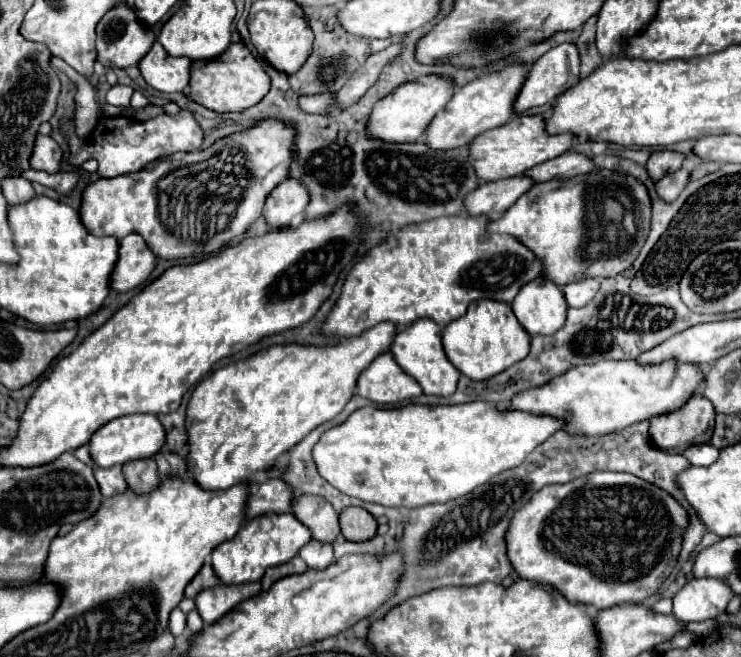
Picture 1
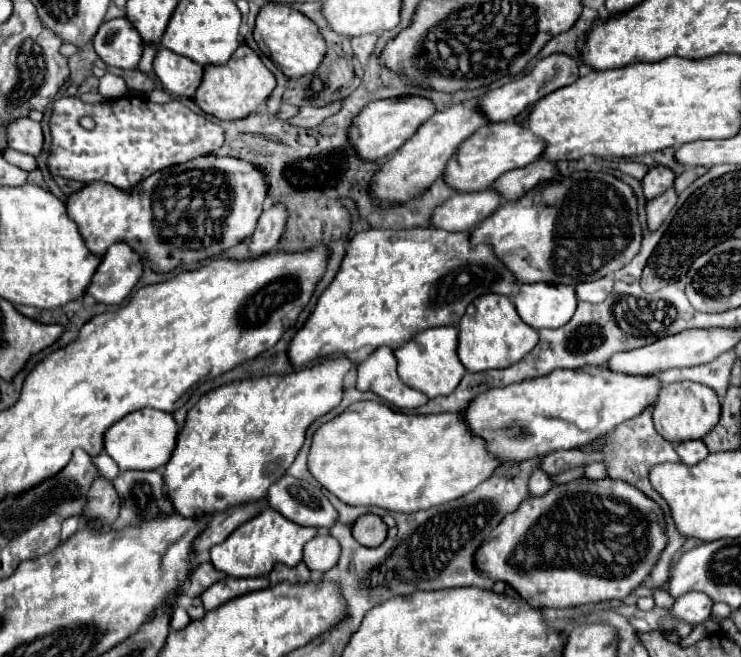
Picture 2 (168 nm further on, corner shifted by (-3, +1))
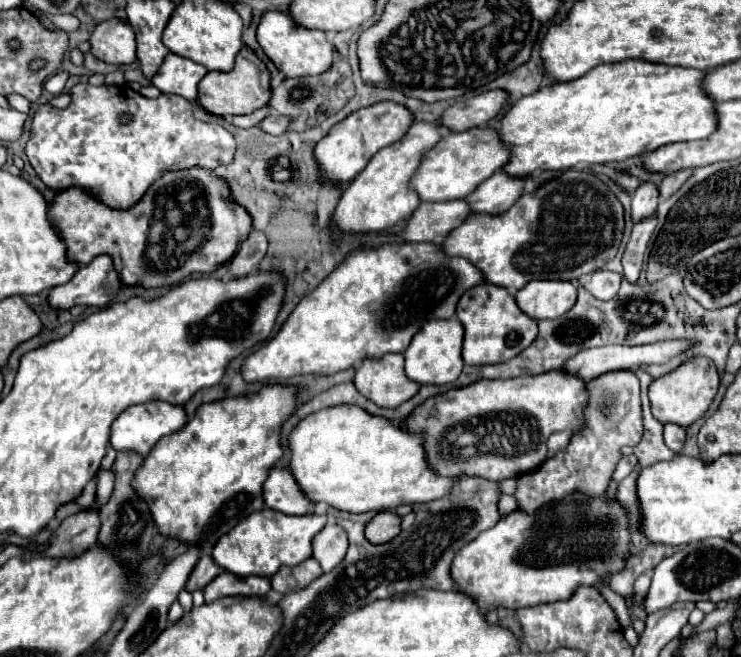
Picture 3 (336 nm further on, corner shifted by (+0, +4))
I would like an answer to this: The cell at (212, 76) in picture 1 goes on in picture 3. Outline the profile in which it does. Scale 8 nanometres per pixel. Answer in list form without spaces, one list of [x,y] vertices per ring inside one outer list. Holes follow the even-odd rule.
[[[242,46],[242,50],[236,56],[236,66],[230,72],[218,72],[218,70],[216,72],[208,72],[204,76],[204,80],[200,82],[200,86],[198,86],[198,102],[200,102],[200,106],[204,110],[208,110],[210,114],[216,114],[216,116],[250,114],[250,112],[262,108],[268,100],[270,100],[270,72],[268,72],[266,64],[248,46]]]

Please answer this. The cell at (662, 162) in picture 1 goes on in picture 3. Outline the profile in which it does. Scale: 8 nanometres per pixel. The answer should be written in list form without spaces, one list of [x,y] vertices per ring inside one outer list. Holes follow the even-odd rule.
[[[642,182],[634,196],[632,196],[632,220],[642,220],[646,216],[652,216],[658,208],[658,186],[654,182]]]

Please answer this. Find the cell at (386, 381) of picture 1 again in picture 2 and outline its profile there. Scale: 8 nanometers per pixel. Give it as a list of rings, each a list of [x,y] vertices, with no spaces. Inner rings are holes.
[[[379,347],[357,367],[357,389],[373,391],[399,409],[415,409],[429,397],[405,383],[397,375],[397,359],[389,347]]]

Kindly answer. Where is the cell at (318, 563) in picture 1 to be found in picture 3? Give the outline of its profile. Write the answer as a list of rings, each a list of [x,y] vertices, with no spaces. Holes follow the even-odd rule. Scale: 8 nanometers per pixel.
[[[326,524],[312,540],[312,558],[322,566],[322,572],[330,572],[346,556],[348,538],[336,524]]]

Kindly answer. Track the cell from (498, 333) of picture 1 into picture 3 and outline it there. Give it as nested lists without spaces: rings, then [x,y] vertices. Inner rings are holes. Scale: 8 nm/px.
[[[486,282],[464,292],[464,296],[458,302],[456,316],[464,326],[462,358],[470,366],[506,362],[518,356],[524,348],[528,348],[528,344],[532,344],[534,338],[538,336],[536,320],[520,312],[512,292],[506,288],[498,288],[494,284],[486,284]]]

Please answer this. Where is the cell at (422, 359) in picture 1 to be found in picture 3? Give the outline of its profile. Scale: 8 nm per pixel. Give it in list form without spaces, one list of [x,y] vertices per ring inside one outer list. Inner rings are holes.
[[[456,318],[450,320],[430,320],[430,324],[424,324],[418,332],[418,336],[414,336],[414,340],[410,342],[410,348],[404,352],[406,358],[406,376],[418,384],[434,384],[434,386],[442,386],[442,384],[452,384],[460,372],[462,372],[462,336],[464,336],[464,328]]]

